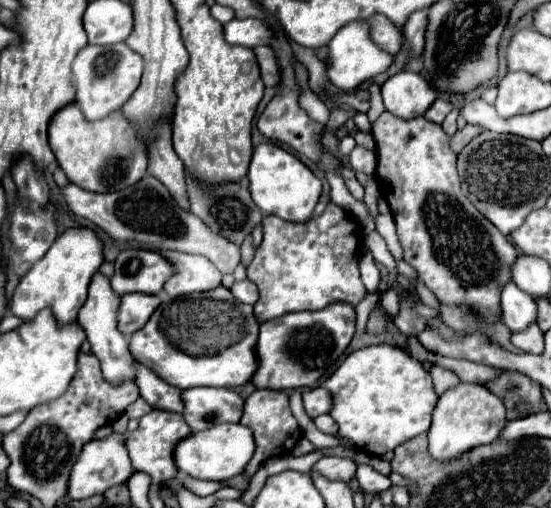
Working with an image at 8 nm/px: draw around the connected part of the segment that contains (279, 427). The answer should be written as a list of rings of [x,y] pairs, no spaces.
[[[256,390],[254,394],[250,394],[246,398],[244,416],[240,422],[244,426],[252,428],[254,440],[256,440],[256,452],[246,466],[248,474],[254,474],[266,458],[270,458],[274,454],[282,454],[284,450],[290,452],[294,448],[298,436],[300,436],[300,426],[298,426],[296,418],[290,412],[290,406],[288,406],[288,394],[280,392],[280,390]]]

